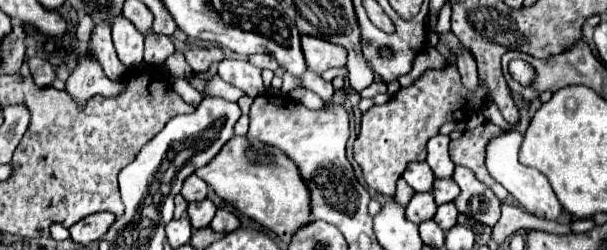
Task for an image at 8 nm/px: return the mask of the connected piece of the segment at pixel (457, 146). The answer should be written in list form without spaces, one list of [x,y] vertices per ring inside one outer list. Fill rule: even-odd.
[[[489,121],[474,130],[466,130],[458,140],[450,142],[450,158],[454,164],[470,168],[476,174],[476,178],[484,182],[498,198],[508,198],[508,192],[502,186],[498,186],[494,178],[490,178],[490,174],[486,174],[486,166],[484,166],[486,142],[490,142],[490,138],[494,138],[496,132],[498,126]]]

